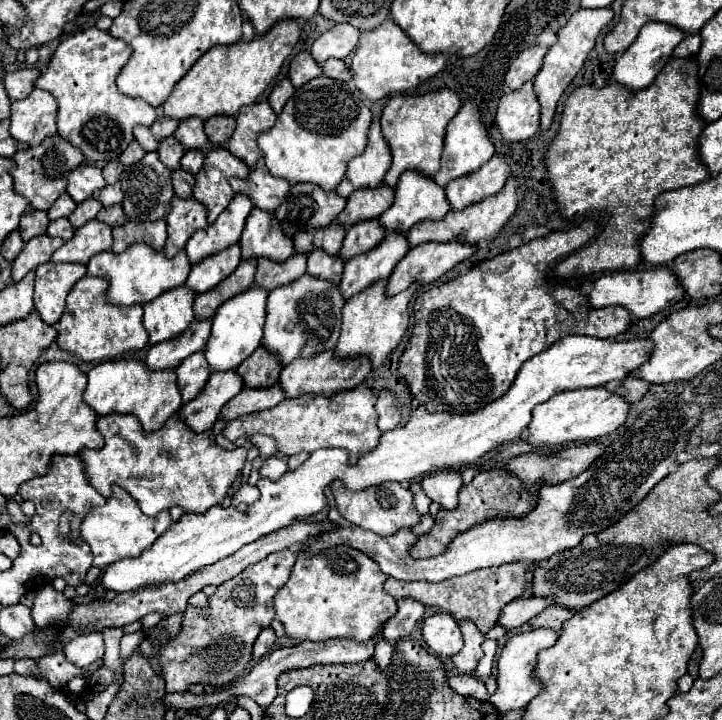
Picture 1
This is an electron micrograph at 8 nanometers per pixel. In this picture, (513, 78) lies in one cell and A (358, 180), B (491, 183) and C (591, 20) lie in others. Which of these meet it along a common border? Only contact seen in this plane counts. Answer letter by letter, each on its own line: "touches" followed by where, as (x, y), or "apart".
A: apart
B: apart
C: touches (541, 64)

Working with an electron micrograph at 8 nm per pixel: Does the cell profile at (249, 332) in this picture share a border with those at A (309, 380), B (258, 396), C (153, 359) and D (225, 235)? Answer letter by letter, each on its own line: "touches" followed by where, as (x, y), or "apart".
A: apart
B: apart
C: touches (209, 335)
D: apart

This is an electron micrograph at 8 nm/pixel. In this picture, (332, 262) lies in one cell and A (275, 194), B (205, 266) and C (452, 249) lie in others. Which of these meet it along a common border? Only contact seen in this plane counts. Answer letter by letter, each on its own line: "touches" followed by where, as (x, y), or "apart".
A: apart
B: apart
C: apart

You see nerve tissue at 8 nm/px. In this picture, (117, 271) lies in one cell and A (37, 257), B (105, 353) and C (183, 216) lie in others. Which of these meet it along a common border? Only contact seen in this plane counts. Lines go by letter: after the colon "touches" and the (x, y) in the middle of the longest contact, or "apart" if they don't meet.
A: apart
B: touches (107, 298)
C: touches (172, 257)

